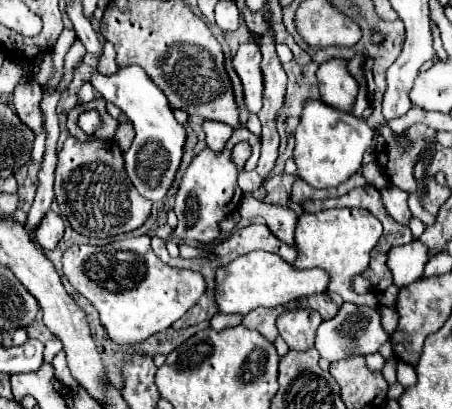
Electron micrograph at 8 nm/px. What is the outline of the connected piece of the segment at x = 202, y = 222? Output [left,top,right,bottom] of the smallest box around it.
[175,128,259,244]

